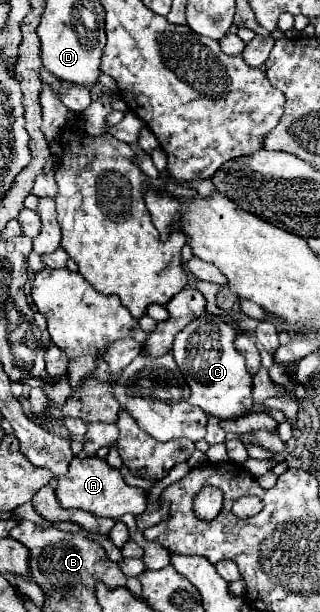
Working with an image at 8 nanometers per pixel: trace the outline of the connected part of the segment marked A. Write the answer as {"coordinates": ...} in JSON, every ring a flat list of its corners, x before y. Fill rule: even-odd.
{"coordinates":[[82,457,82,459,72,459,70,469,62,481,56,481,54,485,56,497,64,509,82,509,88,511,96,517,112,517,118,519,126,513,140,515,146,509,148,503,148,493,140,487,130,487,126,485,122,473,116,467,110,467,104,459,100,457]]}

